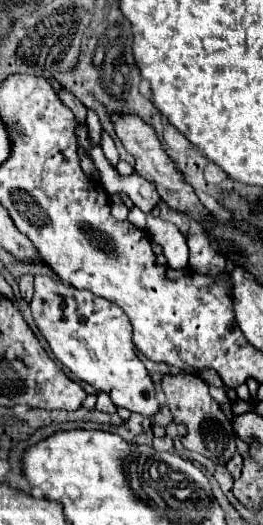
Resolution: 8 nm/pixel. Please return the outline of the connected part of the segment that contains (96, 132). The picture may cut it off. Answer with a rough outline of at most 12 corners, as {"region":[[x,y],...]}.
{"region":[[88,111],[88,139],[100,145],[102,127],[98,123],[98,115]]}

